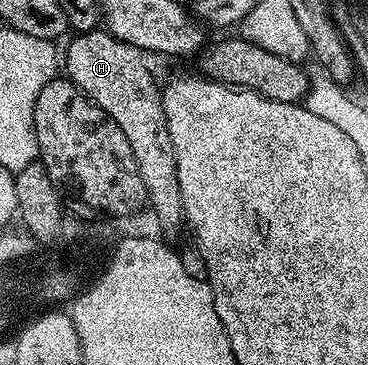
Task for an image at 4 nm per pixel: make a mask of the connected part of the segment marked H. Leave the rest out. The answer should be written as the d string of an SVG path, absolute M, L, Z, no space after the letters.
M104 28L87 30L73 37L77 38L70 37L69 47L63 50L64 77L76 89L78 86L81 89L78 91L98 106L120 128L123 136L127 136L127 144L131 144L131 156L143 180L148 209L153 209L161 225L160 233L166 239L175 237L181 226L183 230L183 196L179 192L177 161L171 144L171 132L167 128L167 116L161 104L159 82L157 86L145 63L146 55Z

